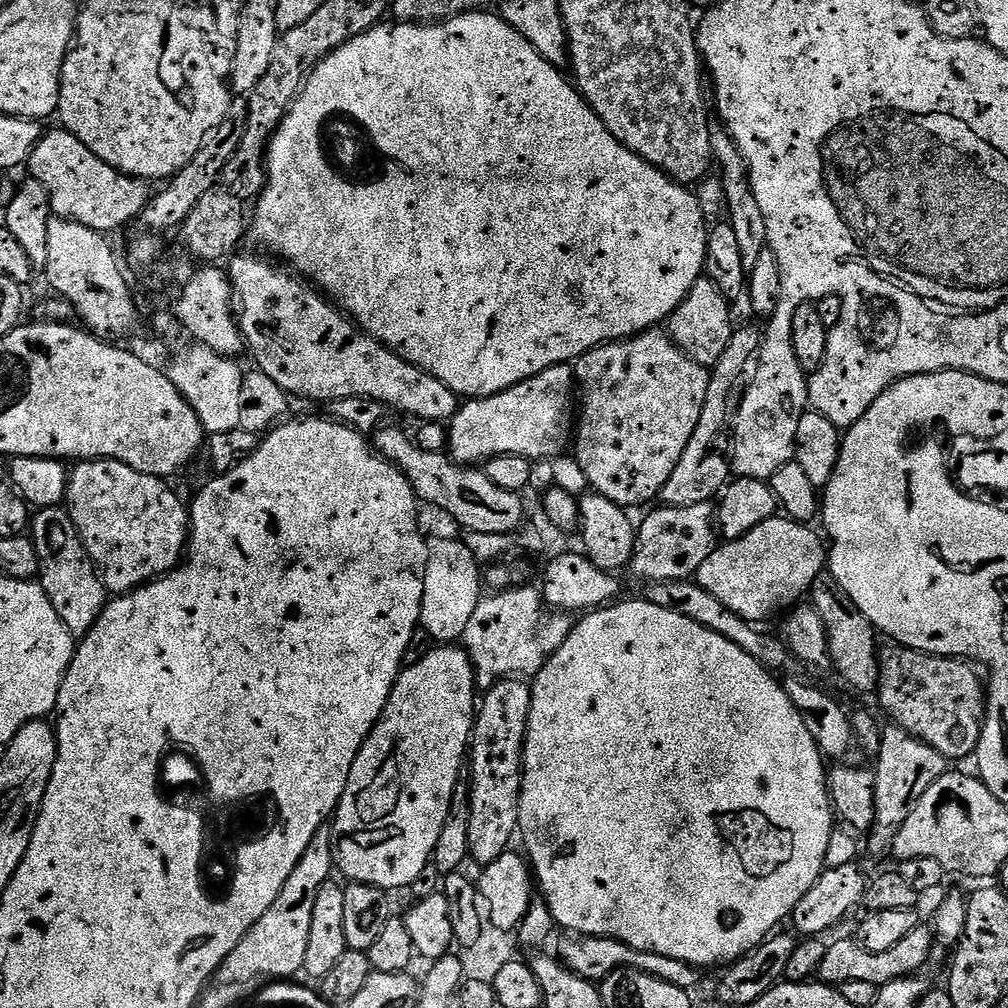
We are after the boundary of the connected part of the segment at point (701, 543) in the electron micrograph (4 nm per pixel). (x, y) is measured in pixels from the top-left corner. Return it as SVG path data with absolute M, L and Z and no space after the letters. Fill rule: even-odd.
M711 503L670 508L660 506L644 521L639 521L636 553L632 556L630 572L647 582L671 582L695 577L695 572L712 556L712 547L718 541L718 528L714 523Z

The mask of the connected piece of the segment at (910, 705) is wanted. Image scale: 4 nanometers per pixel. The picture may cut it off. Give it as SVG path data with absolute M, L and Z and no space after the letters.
M903 646L893 647L893 652L883 657L880 662L880 682L878 697L884 712L893 716L899 727L907 729L916 736L934 746L945 760L955 762L973 755L980 745L980 735L984 730L986 717L986 680L981 669L975 663L954 656L931 656L928 652L919 652Z

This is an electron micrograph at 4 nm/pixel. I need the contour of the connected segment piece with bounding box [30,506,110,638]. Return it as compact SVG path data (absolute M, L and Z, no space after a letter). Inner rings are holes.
M67 507L39 509L30 520L30 539L40 558L39 579L54 610L58 610L58 616L73 637L87 636L100 616L104 615L104 605L108 603L110 593L104 587L101 573L88 556Z

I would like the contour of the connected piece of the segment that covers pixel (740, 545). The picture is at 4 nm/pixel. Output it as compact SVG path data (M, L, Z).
M773 518L771 520L767 520L766 522L762 522L758 526L754 526L754 530L750 530L745 536L742 538L738 538L737 540L731 541L730 548L732 548L732 552L728 552L724 556L725 564L721 566L720 573L717 574L716 580L720 584L728 584L732 580L732 597L730 597L730 603L732 605L732 609L734 610L734 614L738 614L742 617L743 620L749 622L761 622L760 620L768 620L771 618L775 612L783 613L785 610L791 609L793 605L797 602L803 601L800 600L809 595L810 589L812 587L812 583L819 578L826 568L826 544L822 539L820 541L820 536L816 532L811 532L809 525L804 522L797 522L791 518L783 518L784 520L780 520L781 518Z

